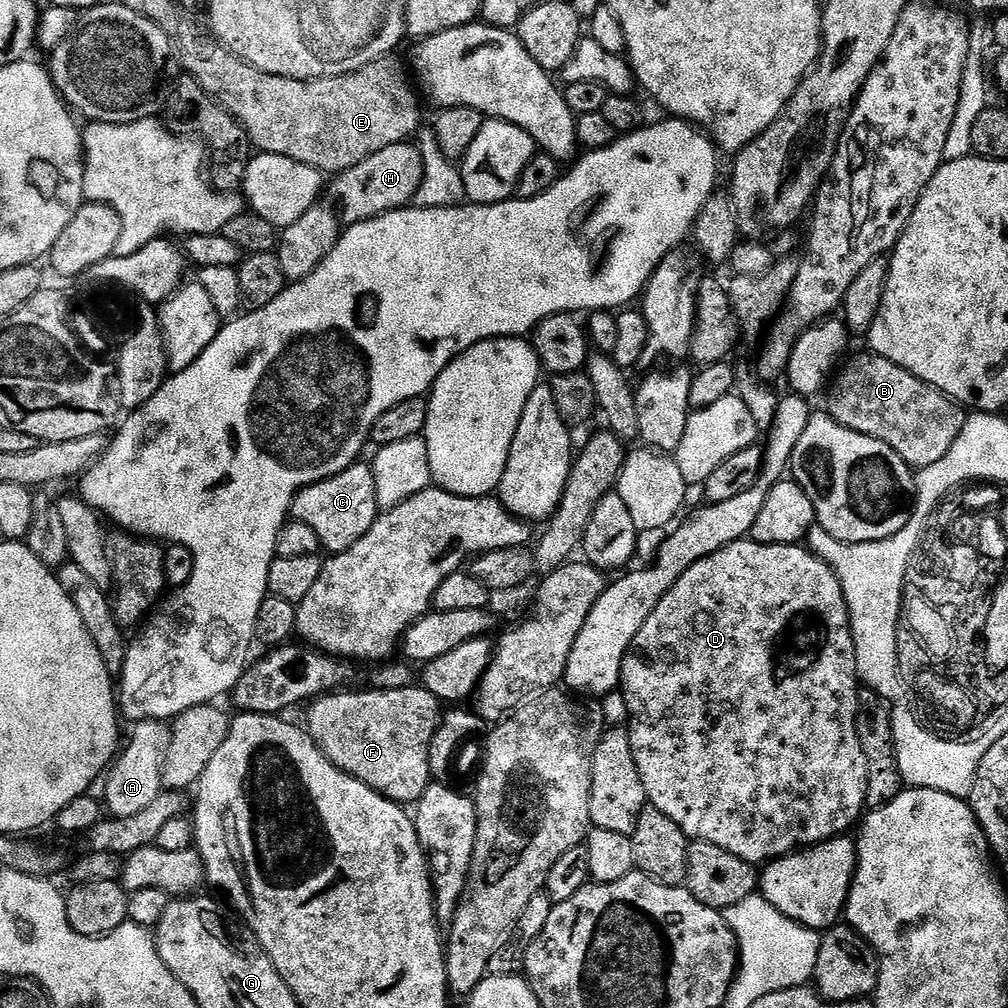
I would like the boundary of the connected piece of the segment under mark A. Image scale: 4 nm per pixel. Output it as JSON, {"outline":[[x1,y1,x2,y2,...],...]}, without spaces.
{"outline":[[158,720,137,721,133,728,130,742,125,743,105,779,107,782,102,800,111,817,130,817,146,810,164,788,161,774,164,771,166,750,169,749,171,729]]}

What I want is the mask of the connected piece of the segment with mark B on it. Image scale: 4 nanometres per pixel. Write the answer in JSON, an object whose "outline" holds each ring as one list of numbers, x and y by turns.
{"outline":[[875,354,856,356,840,372,836,381,831,381,830,391,827,393,828,405,826,411,842,426,855,432,866,434,870,438,878,438,886,442,886,446,894,449,913,469,919,470,926,466,934,466,938,458,946,458,946,450,954,446,958,434,962,434,962,426,966,419,966,412,946,394,939,392,934,386,922,382,922,378,915,376,910,370,890,362,886,358]]}

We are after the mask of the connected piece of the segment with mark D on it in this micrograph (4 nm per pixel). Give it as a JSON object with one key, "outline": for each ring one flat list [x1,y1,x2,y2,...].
{"outline":[[745,538,736,540,730,546,694,562,694,566,690,566,690,570,686,570,686,574,682,574,682,578,678,578,678,582,674,582,672,589,660,599,658,606,654,606,654,614,650,614,642,630,638,630,620,671,619,691,624,692,624,708,628,711,626,727,630,734,630,746,634,750,634,762,638,766,638,774,642,774,642,786,646,786,649,805,662,810,666,818,671,818,678,826,682,826,689,841,701,840,710,842,714,846,722,846,722,850,730,850,730,854,738,854,738,858,757,866,763,866,769,860,779,860,782,856,789,856,791,852,818,844,822,840,833,840,836,836,845,835,849,830,857,827,858,821,866,812,866,786,868,785,866,754,862,754,862,742,858,742,858,730,856,729,861,687,862,681,856,674,856,647,852,637,852,620,848,616,848,603,844,600,844,591,840,585,839,576,825,560,819,560,807,547,800,544,760,544,754,539]]}

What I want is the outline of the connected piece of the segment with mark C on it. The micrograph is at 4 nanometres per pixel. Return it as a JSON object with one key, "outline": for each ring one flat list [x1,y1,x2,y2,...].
{"outline":[[364,462,354,463,340,474,303,488,296,494,290,513,291,519,306,522,318,534,320,547,328,554,350,550,374,526,377,515,374,474]]}

